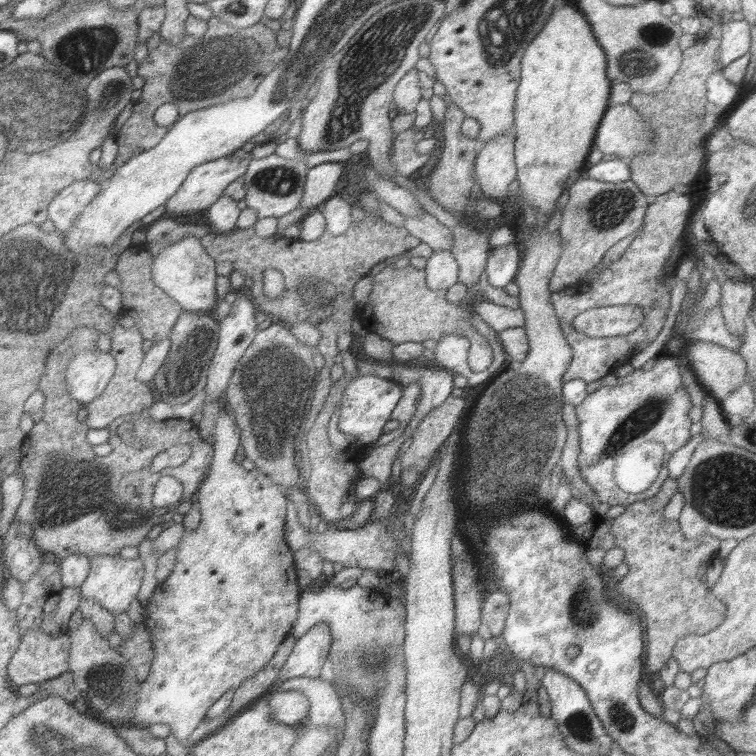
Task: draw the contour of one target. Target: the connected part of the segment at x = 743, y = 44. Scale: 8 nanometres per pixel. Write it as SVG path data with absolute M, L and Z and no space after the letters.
M729 20L719 24L723 30L723 36L719 40L719 52L717 60L725 68L727 64L733 64L739 56L749 52L749 22L747 20Z

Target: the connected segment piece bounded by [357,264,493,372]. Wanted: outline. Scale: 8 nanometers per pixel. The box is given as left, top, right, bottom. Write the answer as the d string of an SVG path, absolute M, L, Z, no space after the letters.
M385 266L379 274L371 278L371 292L367 296L365 306L359 308L357 316L361 318L365 330L375 340L387 340L397 344L407 342L419 342L425 340L443 340L449 334L463 336L471 342L469 350L469 366L475 372L485 372L489 364L493 362L493 352L489 348L489 342L485 336L481 336L471 322L475 318L475 312L471 308L471 302L447 302L447 290L429 290L425 282L425 270L411 268L393 268Z

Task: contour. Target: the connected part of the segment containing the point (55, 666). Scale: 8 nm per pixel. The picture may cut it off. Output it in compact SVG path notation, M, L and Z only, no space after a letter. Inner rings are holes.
M41 630L27 632L7 664L9 686L21 688L21 684L41 684L69 672L69 652L71 652L71 638L67 634L49 636Z

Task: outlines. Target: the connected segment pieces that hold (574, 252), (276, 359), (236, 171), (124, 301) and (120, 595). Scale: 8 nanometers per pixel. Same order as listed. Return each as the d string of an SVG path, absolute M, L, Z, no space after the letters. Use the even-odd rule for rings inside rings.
M593 178L577 180L569 188L567 204L561 210L561 226L559 226L559 260L549 278L549 292L561 292L565 288L573 288L579 278L583 278L591 268L595 268L609 248L637 232L643 224L645 212L649 208L649 198L637 188L633 180L627 182L601 182Z
M273 322L269 328L255 334L251 346L239 358L223 396L223 404L233 412L241 430L245 456L257 470L267 474L273 484L303 488L305 474L293 464L293 438L301 434L305 404L319 374L313 366L313 354L313 348L299 342L287 324Z
M235 150L233 154L229 156L221 156L219 160L211 160L211 162L205 162L205 164L199 164L195 166L189 176L183 180L183 184L179 186L179 190L165 202L165 216L179 216L179 214L185 214L185 212L205 212L209 210L221 196L223 196L223 190L233 182L237 180L239 176L243 176L249 168L249 162L253 160L255 156L251 152L243 152L243 150Z
M129 246L115 264L115 274L119 280L119 300L121 300L121 312L125 316L131 316L135 320L135 328L141 332L143 340L159 342L171 334L171 328L175 326L177 318L183 314L183 308L175 304L163 290L159 290L151 280L151 266L153 256L145 250L139 250L137 246Z
M99 554L89 562L91 570L87 580L79 586L81 590L81 598L89 598L95 600L99 604L103 604L105 610L113 612L113 614L125 614L127 606L133 598L137 598L137 590L143 578L143 562L137 556L135 560L123 560L119 556L109 556L109 554Z

